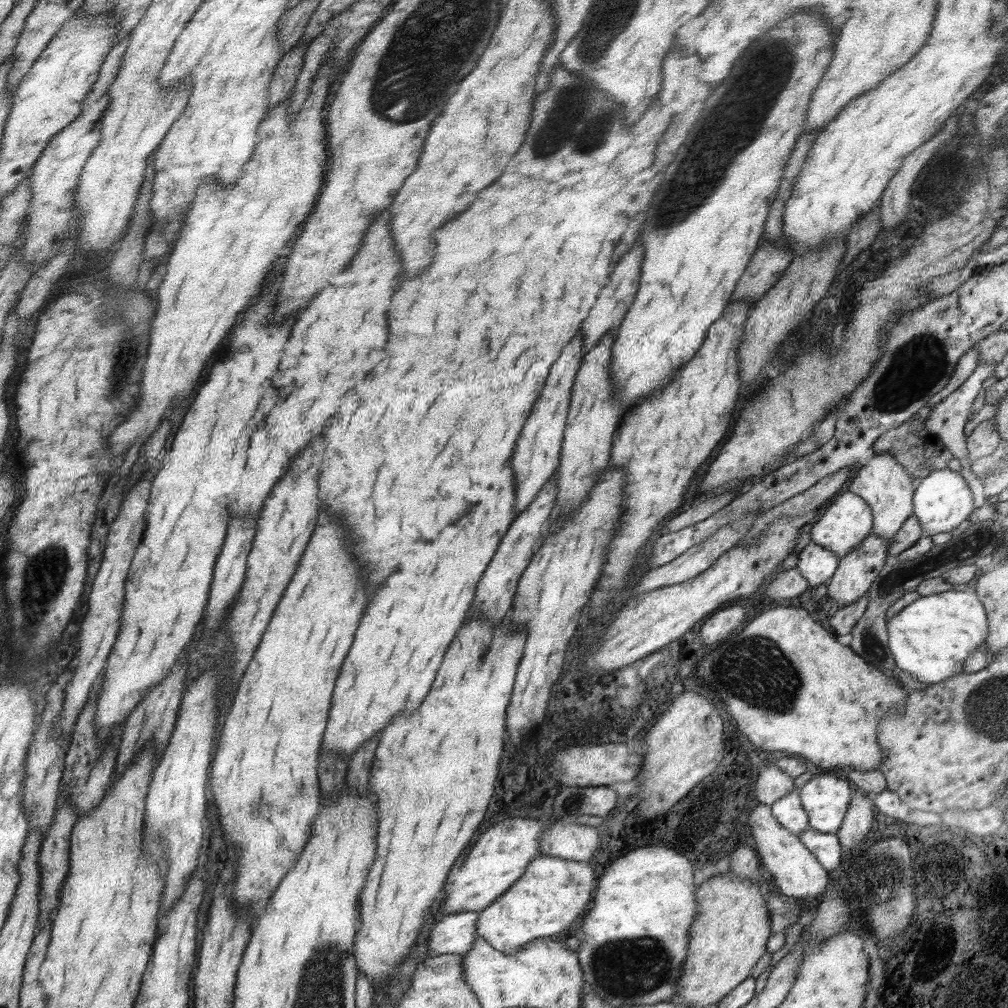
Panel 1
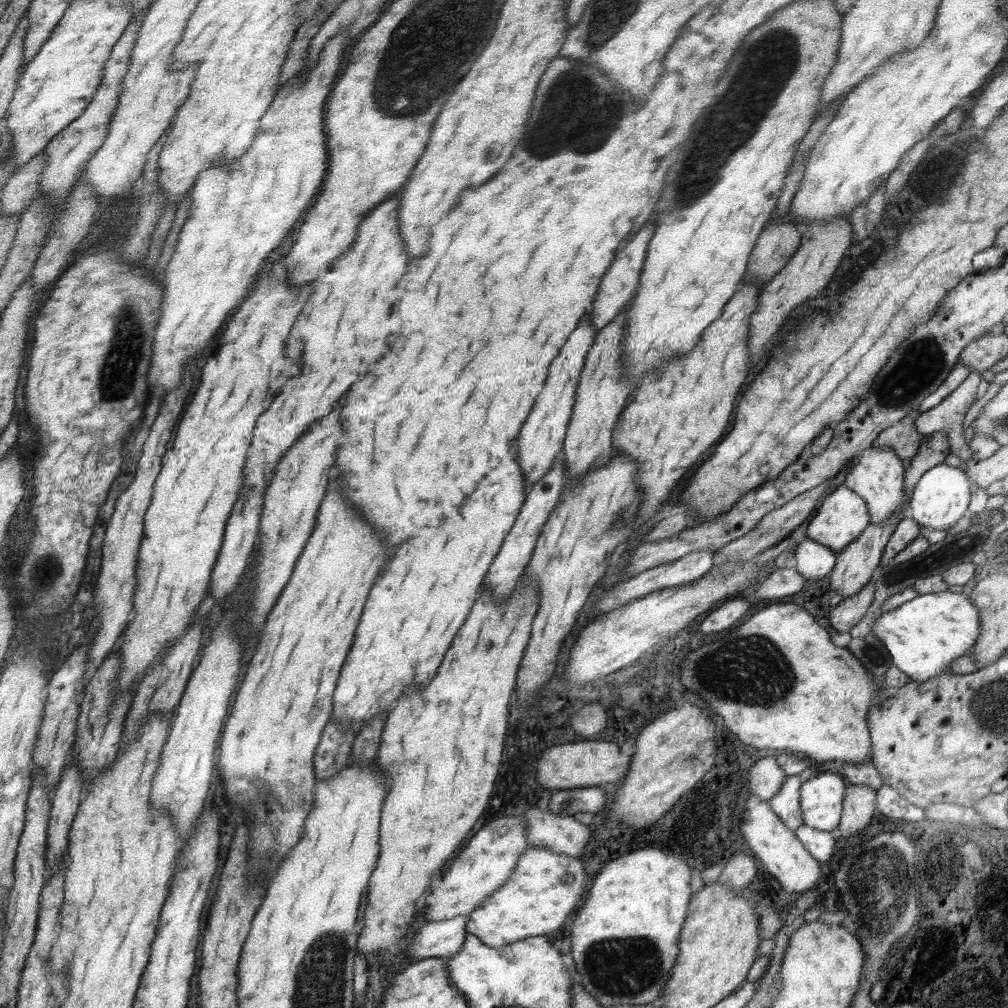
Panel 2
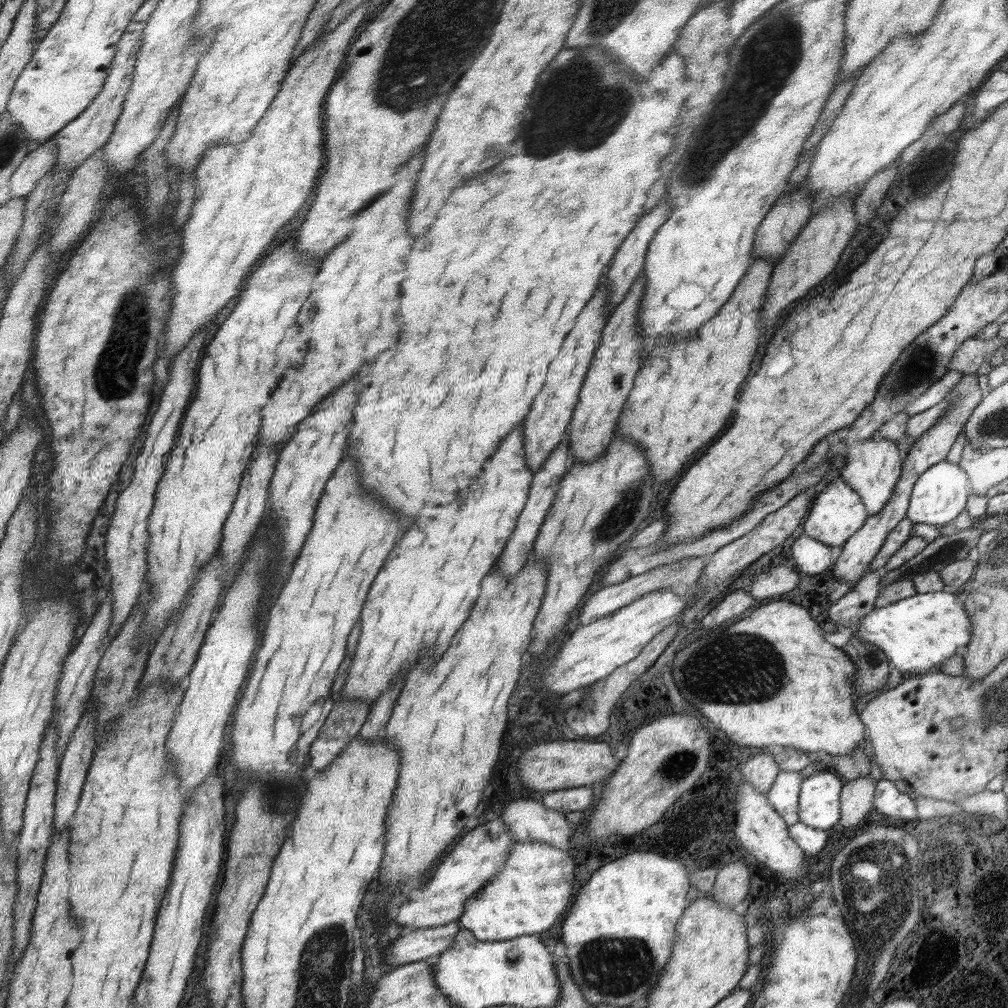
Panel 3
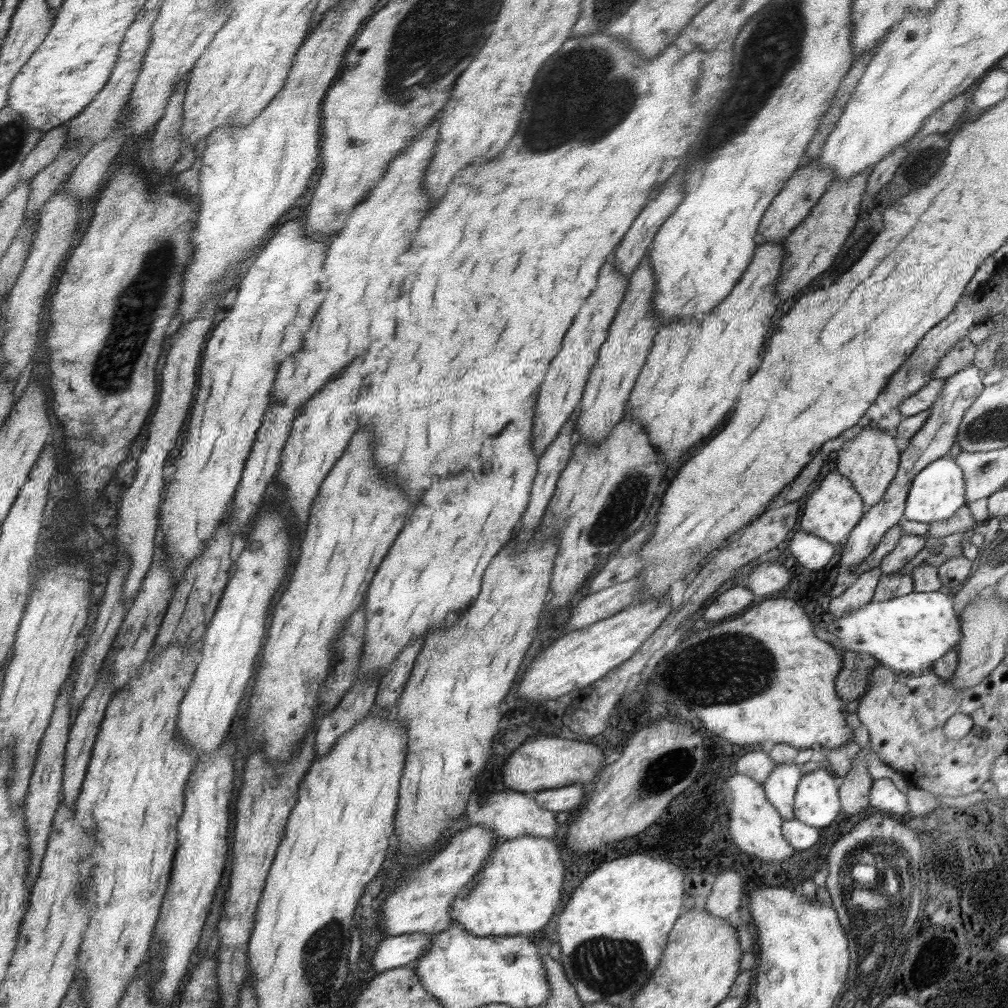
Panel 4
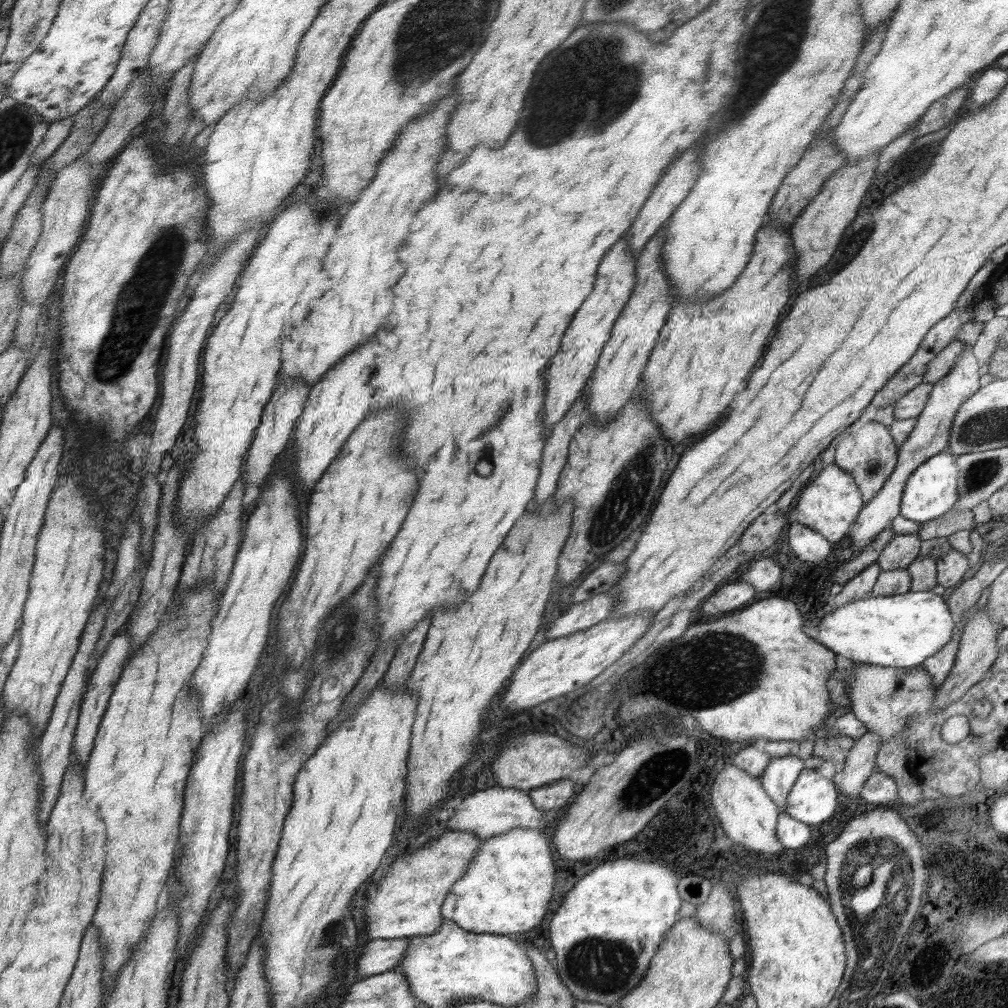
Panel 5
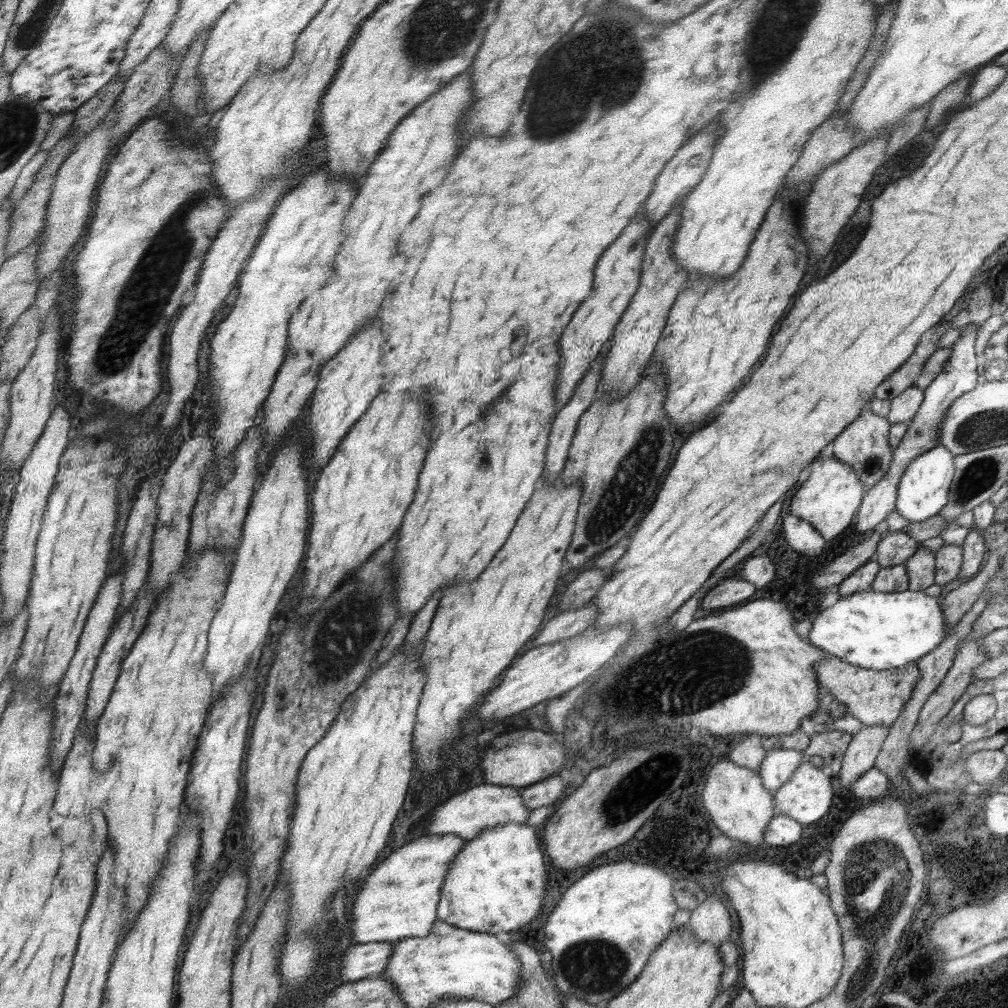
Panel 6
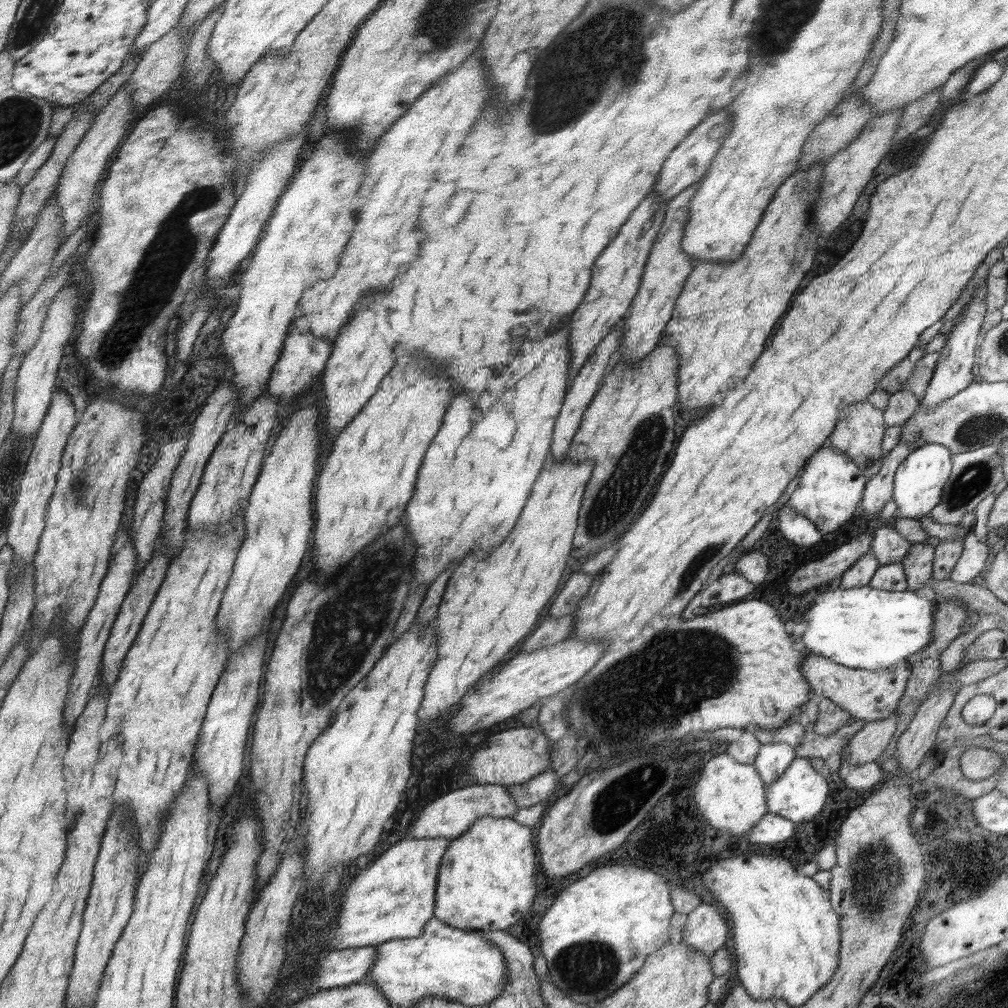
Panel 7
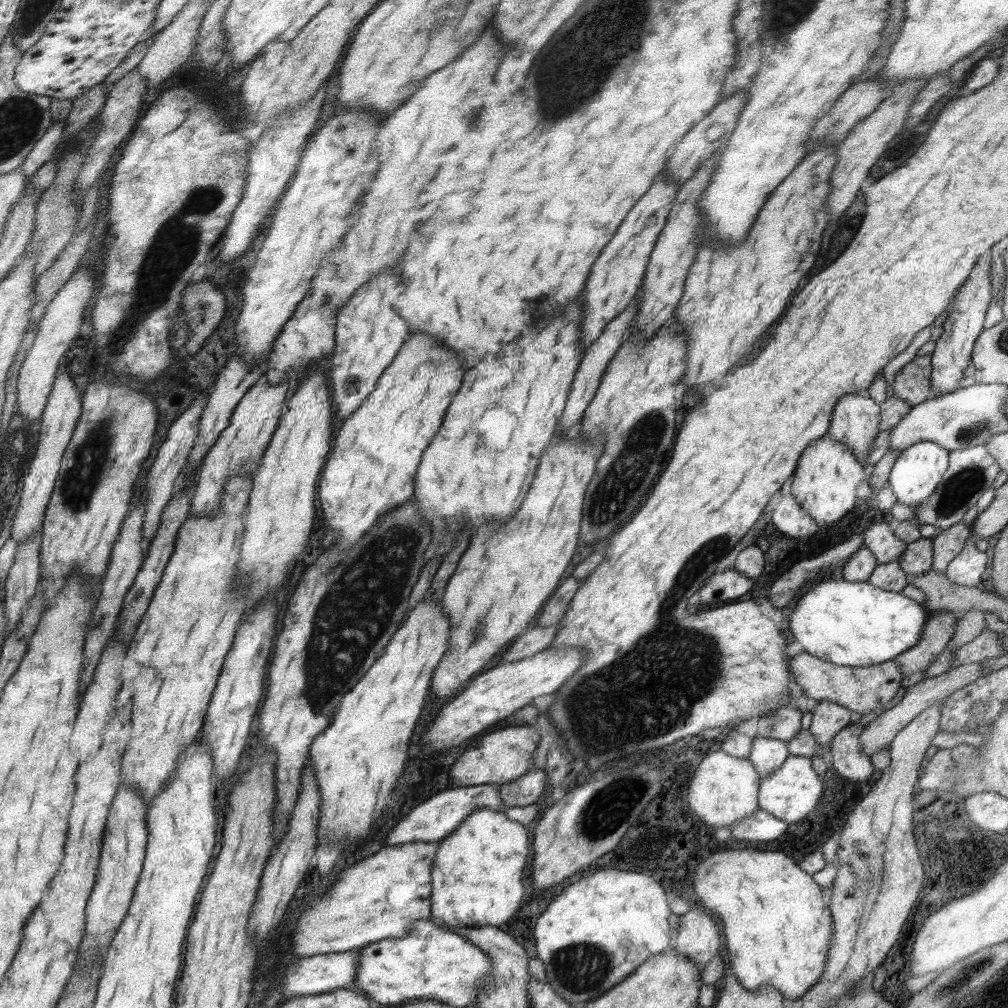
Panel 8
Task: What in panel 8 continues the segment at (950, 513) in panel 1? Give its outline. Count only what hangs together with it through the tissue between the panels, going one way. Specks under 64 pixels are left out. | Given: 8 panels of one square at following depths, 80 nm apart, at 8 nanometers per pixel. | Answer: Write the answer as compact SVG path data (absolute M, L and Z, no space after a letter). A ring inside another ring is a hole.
M928 441L916 443L902 451L888 480L897 501L914 508L926 504L926 500L932 496L932 492L938 488L944 473L947 472L949 456L950 451Z

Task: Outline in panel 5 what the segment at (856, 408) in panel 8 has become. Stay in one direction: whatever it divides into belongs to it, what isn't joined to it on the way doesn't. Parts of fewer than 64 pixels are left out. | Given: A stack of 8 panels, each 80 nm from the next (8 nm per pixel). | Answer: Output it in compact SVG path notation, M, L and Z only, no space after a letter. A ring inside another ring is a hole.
M868 422L857 431L850 432L842 442L836 446L836 460L834 464L842 471L854 477L854 484L858 486L864 503L870 502L886 483L890 473L894 472L898 460L898 446L890 435L889 428L880 422Z

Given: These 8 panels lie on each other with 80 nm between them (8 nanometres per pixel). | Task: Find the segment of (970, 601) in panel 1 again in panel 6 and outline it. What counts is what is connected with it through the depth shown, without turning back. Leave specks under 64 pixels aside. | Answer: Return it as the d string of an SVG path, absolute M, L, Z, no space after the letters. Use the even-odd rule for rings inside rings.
M871 588L851 595L841 596L835 604L816 615L808 635L808 641L820 647L830 657L836 657L848 664L870 670L890 670L914 663L926 656L948 636L945 628L940 598L922 591L874 592Z

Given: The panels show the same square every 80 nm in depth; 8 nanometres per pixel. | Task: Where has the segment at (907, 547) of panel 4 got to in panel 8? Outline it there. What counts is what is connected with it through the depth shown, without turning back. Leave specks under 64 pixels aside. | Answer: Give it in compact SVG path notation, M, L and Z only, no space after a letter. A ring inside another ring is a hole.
M886 522L871 524L862 534L863 546L869 548L878 564L898 561L906 550L907 543L900 540Z

